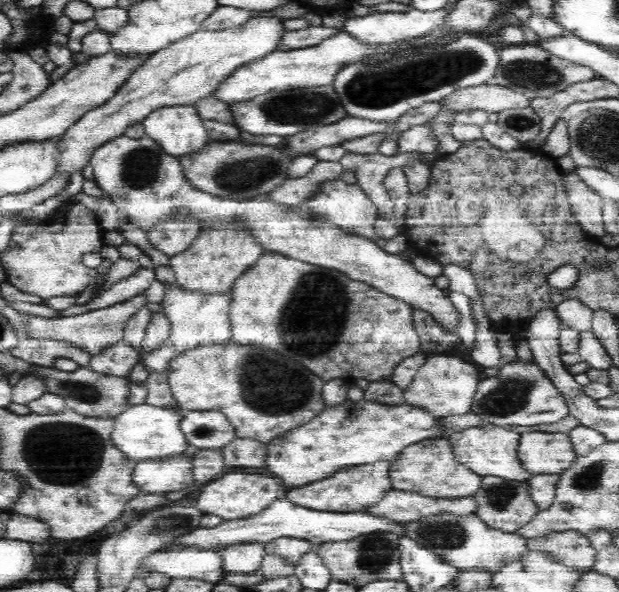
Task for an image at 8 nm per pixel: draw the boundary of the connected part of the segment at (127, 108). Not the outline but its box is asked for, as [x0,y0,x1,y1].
[59,16,283,174]

